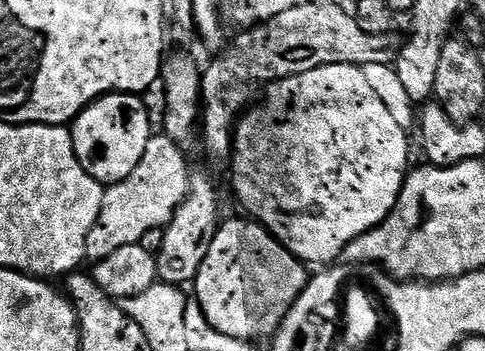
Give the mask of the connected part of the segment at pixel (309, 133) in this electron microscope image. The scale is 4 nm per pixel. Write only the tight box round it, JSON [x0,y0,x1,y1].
[233,64,410,266]

